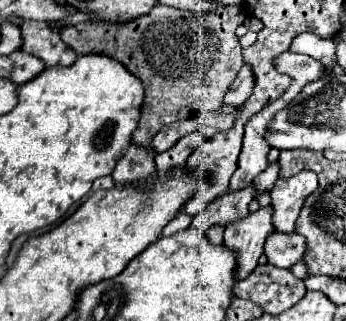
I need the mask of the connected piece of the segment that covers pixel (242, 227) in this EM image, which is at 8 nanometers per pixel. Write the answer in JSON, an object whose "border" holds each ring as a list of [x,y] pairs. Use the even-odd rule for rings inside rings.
{"border":[[[260,208],[258,212],[252,212],[248,218],[228,224],[224,230],[224,246],[232,252],[236,252],[236,278],[242,280],[248,276],[256,264],[258,258],[264,254],[264,240],[268,234],[274,232],[272,226],[272,208]]]}

